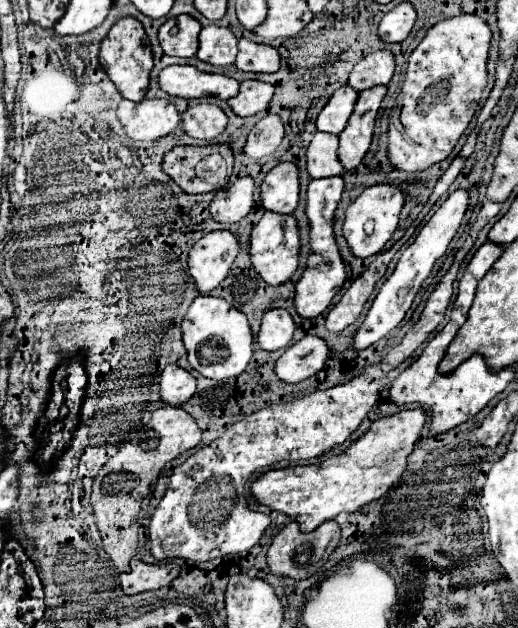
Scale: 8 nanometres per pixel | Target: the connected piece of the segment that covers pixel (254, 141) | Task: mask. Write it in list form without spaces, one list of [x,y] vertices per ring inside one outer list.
[[[268,114],[250,130],[244,146],[244,154],[254,160],[264,158],[280,146],[282,138],[284,138],[284,128],[280,118],[276,114]]]

